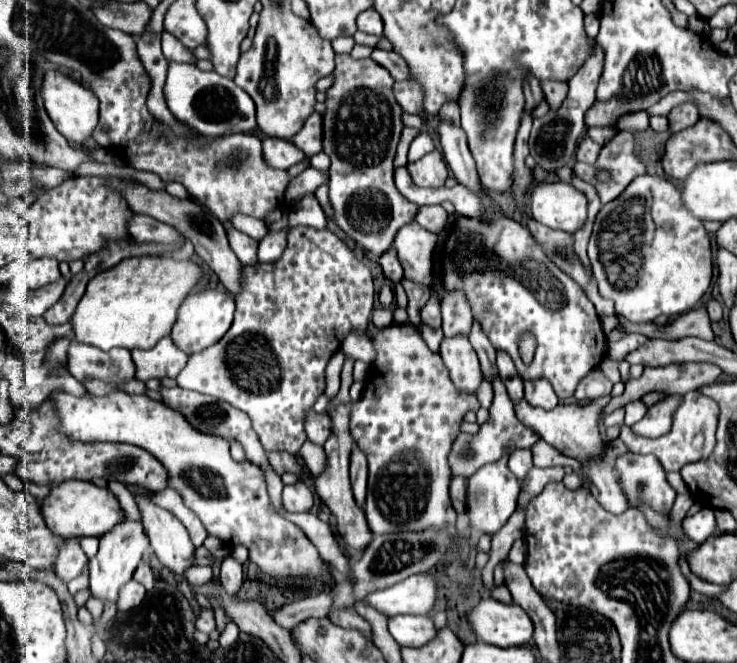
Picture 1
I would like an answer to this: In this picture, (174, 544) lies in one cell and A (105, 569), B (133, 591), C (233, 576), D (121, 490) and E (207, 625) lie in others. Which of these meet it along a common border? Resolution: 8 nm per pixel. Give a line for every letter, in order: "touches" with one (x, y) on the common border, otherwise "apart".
A: touches (145, 534)
B: apart
C: apart
D: touches (136, 505)
E: apart

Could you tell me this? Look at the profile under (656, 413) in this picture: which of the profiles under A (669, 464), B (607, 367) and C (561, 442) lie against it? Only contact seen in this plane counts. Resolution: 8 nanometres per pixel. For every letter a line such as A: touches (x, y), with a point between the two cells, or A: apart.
A: touches (661, 434)
B: apart
C: apart

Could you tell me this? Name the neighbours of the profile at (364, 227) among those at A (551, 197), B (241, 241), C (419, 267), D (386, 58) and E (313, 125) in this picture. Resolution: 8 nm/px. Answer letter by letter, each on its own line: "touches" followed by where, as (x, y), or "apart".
A: apart
B: apart
C: touches (398, 230)
D: touches (384, 68)
E: touches (321, 132)

